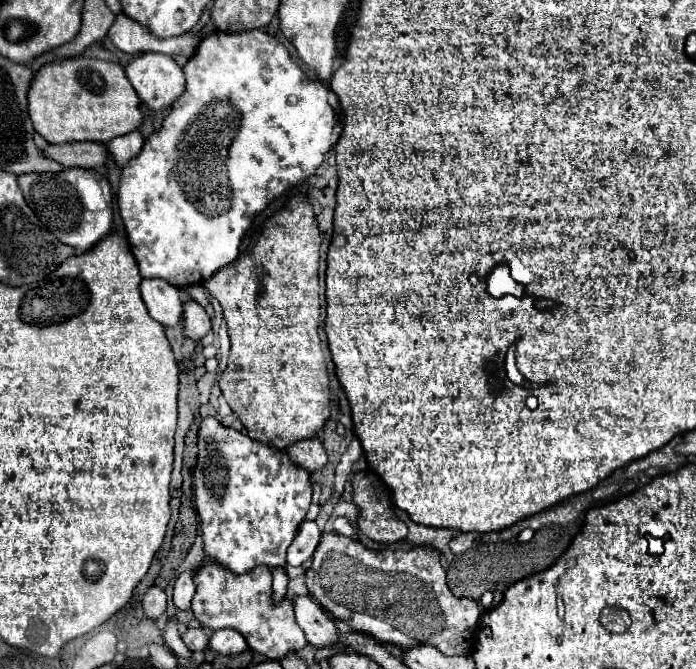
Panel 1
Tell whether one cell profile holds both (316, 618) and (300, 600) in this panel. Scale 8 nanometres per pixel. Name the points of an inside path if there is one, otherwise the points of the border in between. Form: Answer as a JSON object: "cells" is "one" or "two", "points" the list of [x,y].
{"cells":"one","points":[[310,610]]}

